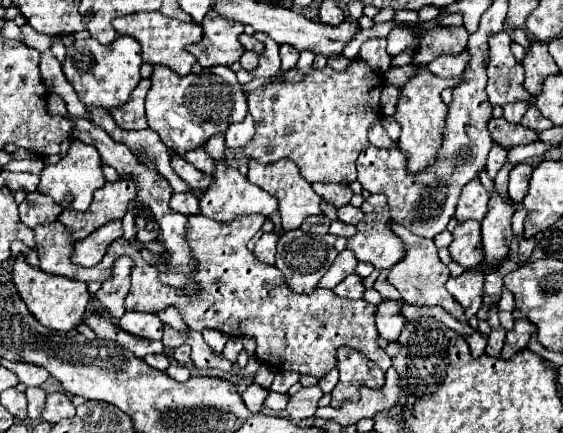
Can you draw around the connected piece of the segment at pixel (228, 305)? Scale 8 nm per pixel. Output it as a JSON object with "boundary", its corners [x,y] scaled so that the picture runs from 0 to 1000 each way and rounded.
{"boundary":[[[446,494],[439,503],[421,503],[407,522],[389,522],[393,513],[378,513],[364,499],[336,499],[336,568],[343,568],[343,591],[350,596],[357,624],[350,628],[350,651],[357,651],[357,679],[332,688],[321,684],[318,670],[293,661],[279,642],[279,624],[261,605],[250,605],[250,591],[229,559],[211,550],[201,559],[187,587],[187,596],[165,619],[130,614],[123,591],[130,582],[130,559],[123,550],[123,531],[108,522],[108,513],[62,522],[62,554],[69,582],[69,619],[87,633],[123,637],[123,624],[137,647],[147,651],[187,651],[197,633],[197,614],[215,591],[240,596],[240,642],[233,642],[233,674],[222,693],[226,716],[240,721],[282,721],[297,707],[311,707],[329,748],[339,762],[357,767],[361,758],[389,762],[403,776],[442,776],[456,790],[456,827],[467,836],[481,836],[481,845],[499,845],[488,855],[517,855],[528,864],[549,864],[560,873],[574,873],[584,855],[599,845],[599,804],[620,799],[641,818],[648,818],[670,850],[680,859],[691,855],[694,827],[670,799],[670,758],[663,753],[663,716],[666,707],[648,693],[620,693],[599,688],[591,670],[563,665],[549,679],[520,679],[503,647],[499,624],[488,614],[456,605],[449,582],[439,573],[439,559],[464,531],[471,499]]]}

